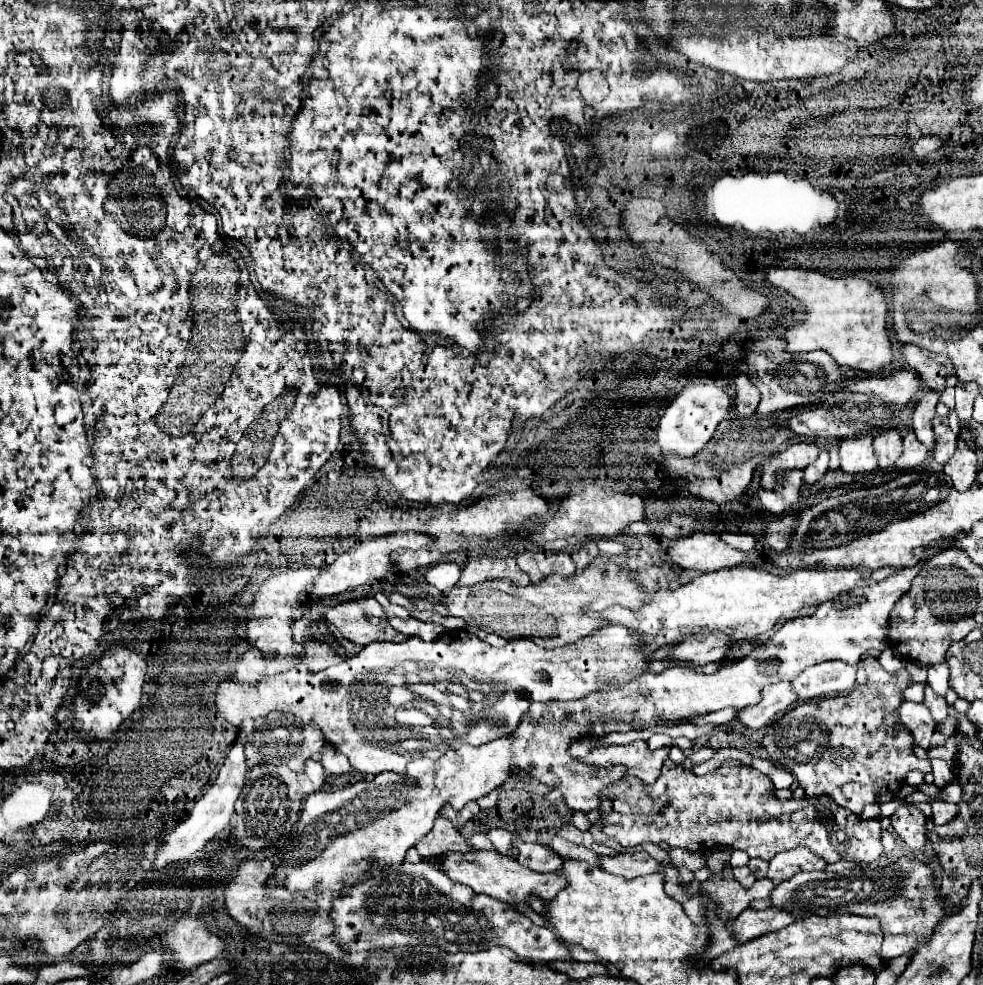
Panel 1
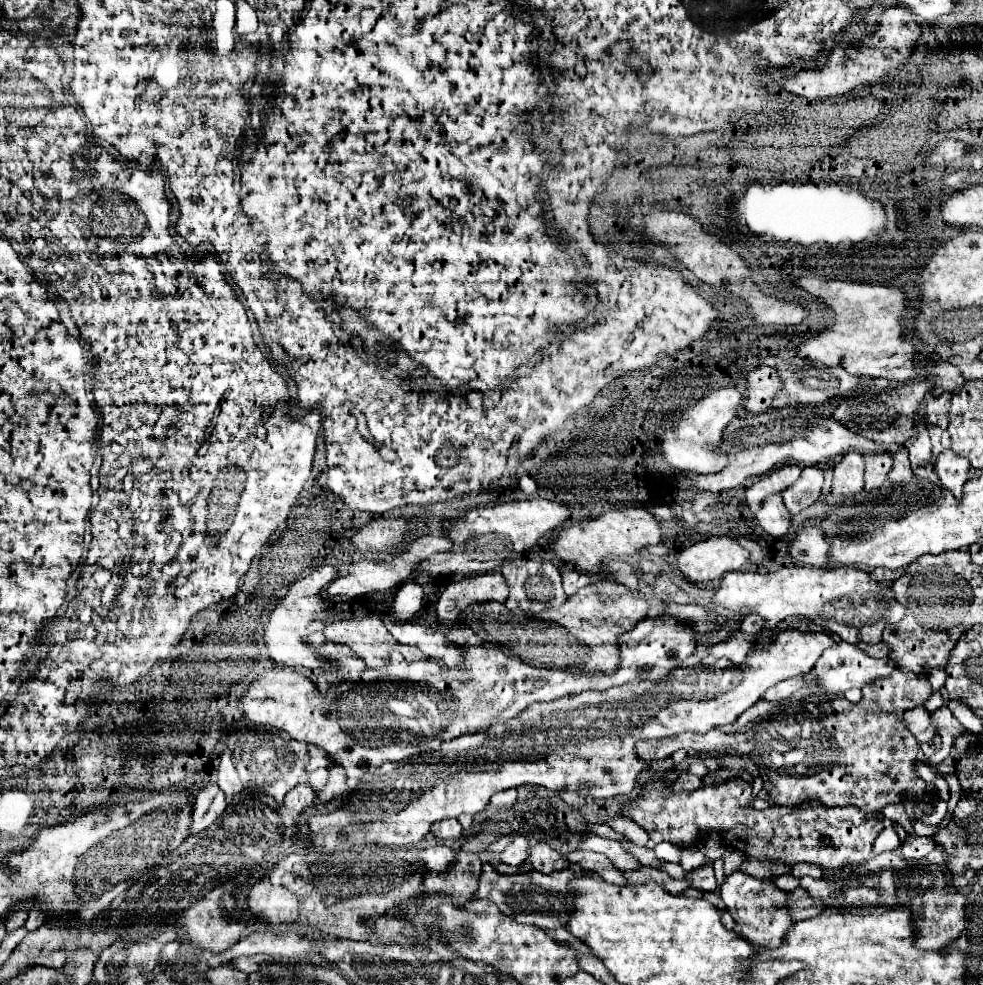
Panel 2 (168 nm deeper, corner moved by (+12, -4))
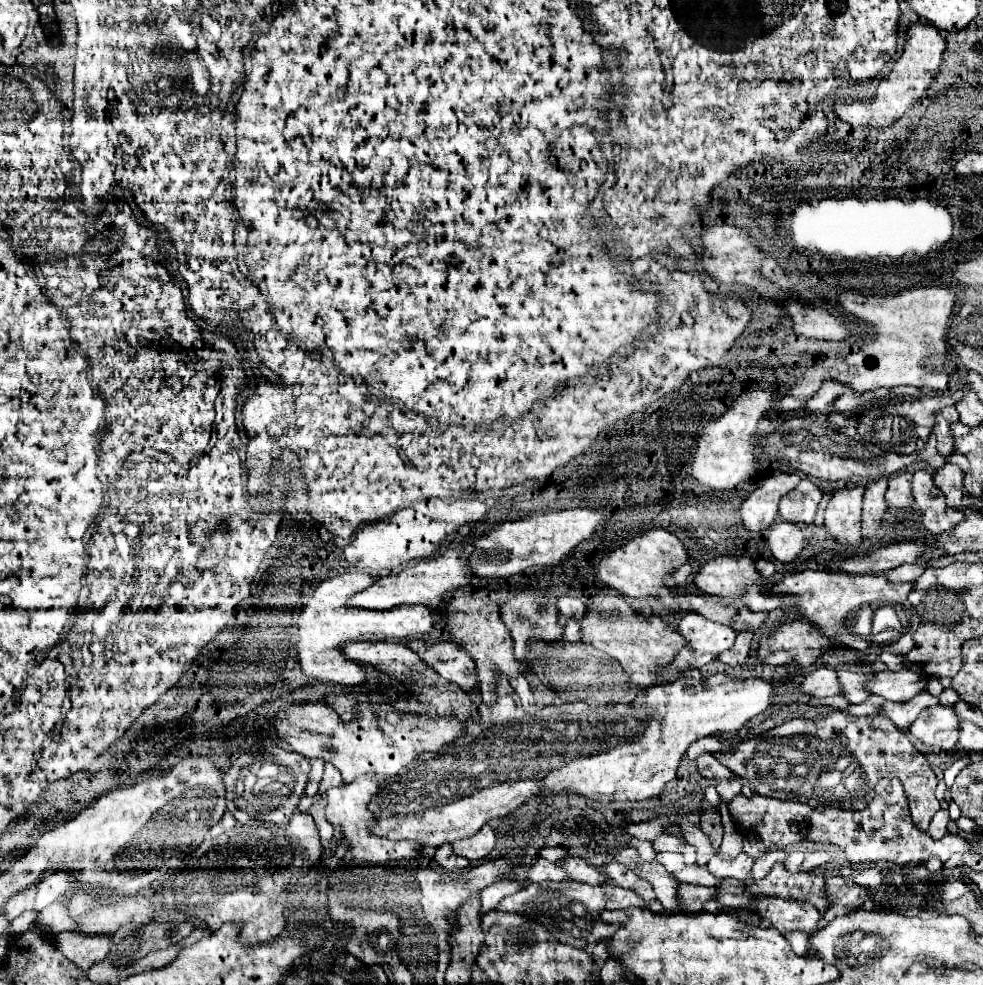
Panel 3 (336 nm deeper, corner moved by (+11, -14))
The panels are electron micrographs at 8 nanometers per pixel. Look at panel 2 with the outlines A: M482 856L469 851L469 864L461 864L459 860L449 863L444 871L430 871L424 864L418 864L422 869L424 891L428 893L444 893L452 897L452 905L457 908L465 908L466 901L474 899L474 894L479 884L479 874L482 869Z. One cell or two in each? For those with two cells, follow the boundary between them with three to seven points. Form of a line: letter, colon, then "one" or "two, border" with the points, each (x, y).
A: one

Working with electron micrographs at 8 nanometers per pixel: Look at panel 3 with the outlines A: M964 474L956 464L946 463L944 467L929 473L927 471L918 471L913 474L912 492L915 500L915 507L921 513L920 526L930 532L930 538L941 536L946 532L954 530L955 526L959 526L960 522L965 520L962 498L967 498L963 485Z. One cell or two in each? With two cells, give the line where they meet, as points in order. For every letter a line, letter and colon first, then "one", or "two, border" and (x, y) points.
A: two, border (934, 473), (932, 477), (933, 484), (944, 497), (945, 502), (952, 508), (962, 509)

